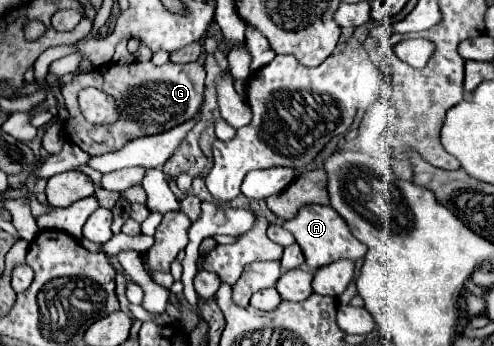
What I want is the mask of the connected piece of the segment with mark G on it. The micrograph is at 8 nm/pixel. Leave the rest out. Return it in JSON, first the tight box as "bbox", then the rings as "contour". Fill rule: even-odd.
{"bbox":[61,62,205,156],"contour":[[[109,62],[109,64],[97,66],[89,74],[75,76],[69,84],[61,88],[65,106],[69,110],[69,126],[65,128],[69,134],[69,140],[75,142],[89,156],[97,156],[109,150],[119,150],[129,140],[135,140],[139,136],[167,132],[197,116],[203,104],[203,80],[205,80],[205,68],[199,62],[189,62],[189,64],[167,62],[163,66],[155,66],[153,62],[133,62],[127,66]],[[89,86],[95,86],[97,90],[113,96],[119,108],[117,122],[107,126],[93,126],[83,118],[77,104],[77,94],[81,88],[89,88]]]}

